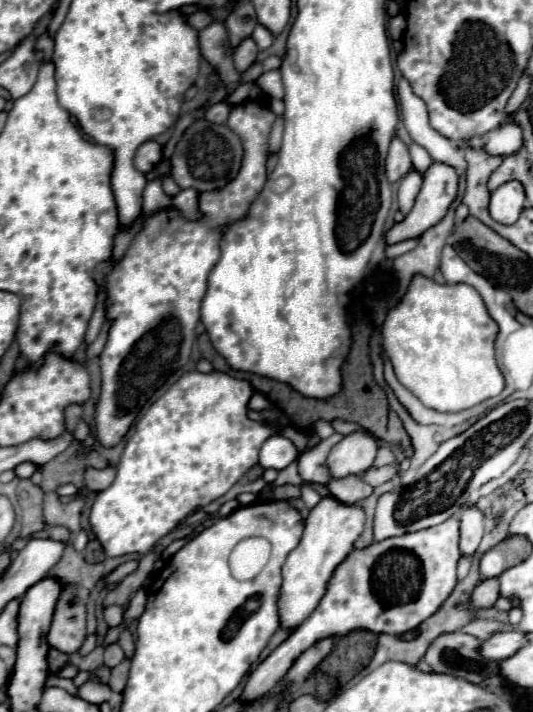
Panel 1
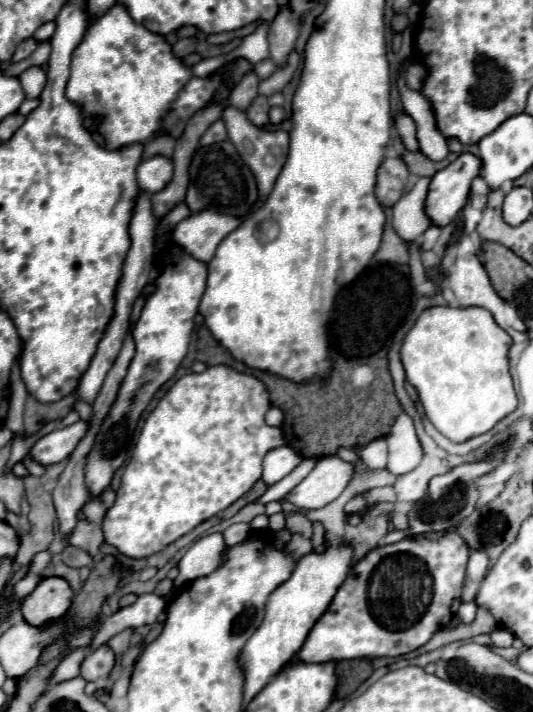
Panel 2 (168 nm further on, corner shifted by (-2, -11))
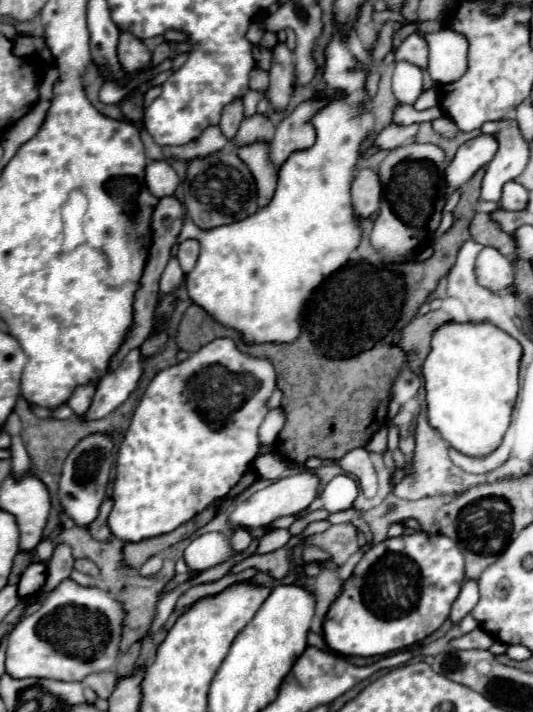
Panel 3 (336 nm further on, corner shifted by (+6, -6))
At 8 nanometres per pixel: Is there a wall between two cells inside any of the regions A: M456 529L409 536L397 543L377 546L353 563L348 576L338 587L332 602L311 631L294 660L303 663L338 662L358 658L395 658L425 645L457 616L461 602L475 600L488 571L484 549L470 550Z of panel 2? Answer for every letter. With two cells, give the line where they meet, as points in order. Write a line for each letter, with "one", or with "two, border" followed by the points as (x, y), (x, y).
A: two, border (470, 550), (462, 580), (461, 601)

